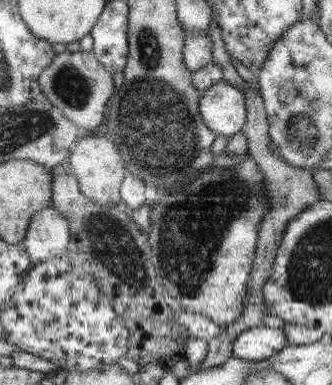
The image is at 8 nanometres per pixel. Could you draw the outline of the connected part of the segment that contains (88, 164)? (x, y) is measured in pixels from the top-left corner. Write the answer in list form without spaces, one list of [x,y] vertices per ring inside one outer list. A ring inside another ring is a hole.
[[[84,134],[74,145],[69,159],[69,171],[78,178],[82,192],[102,206],[115,205],[122,199],[120,189],[127,173],[127,165],[119,148],[106,135]]]

